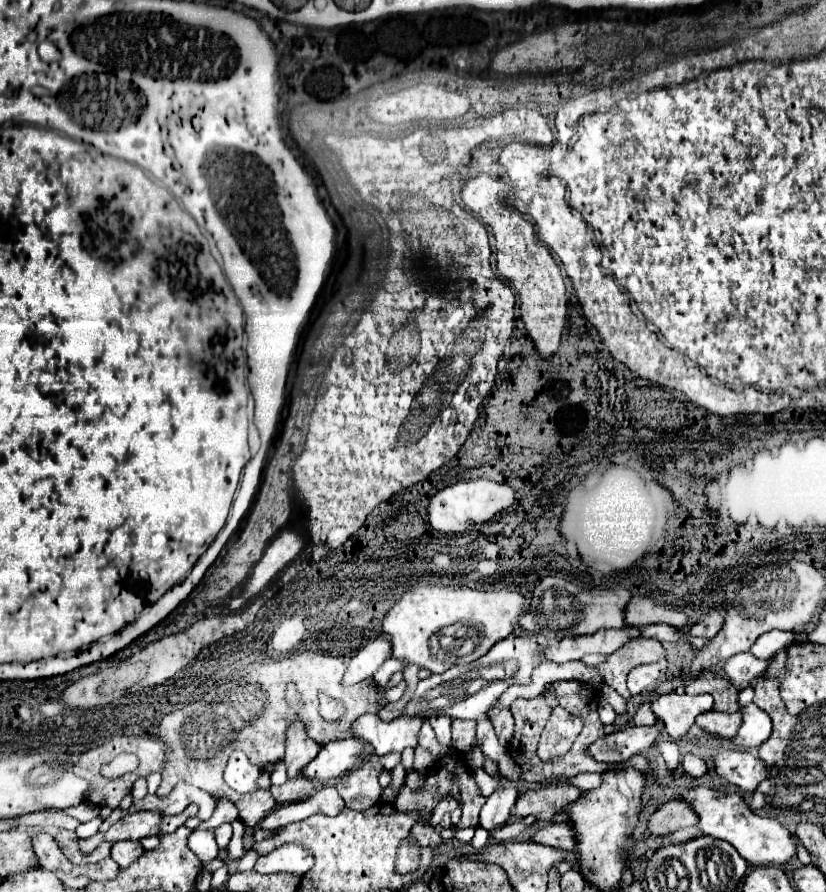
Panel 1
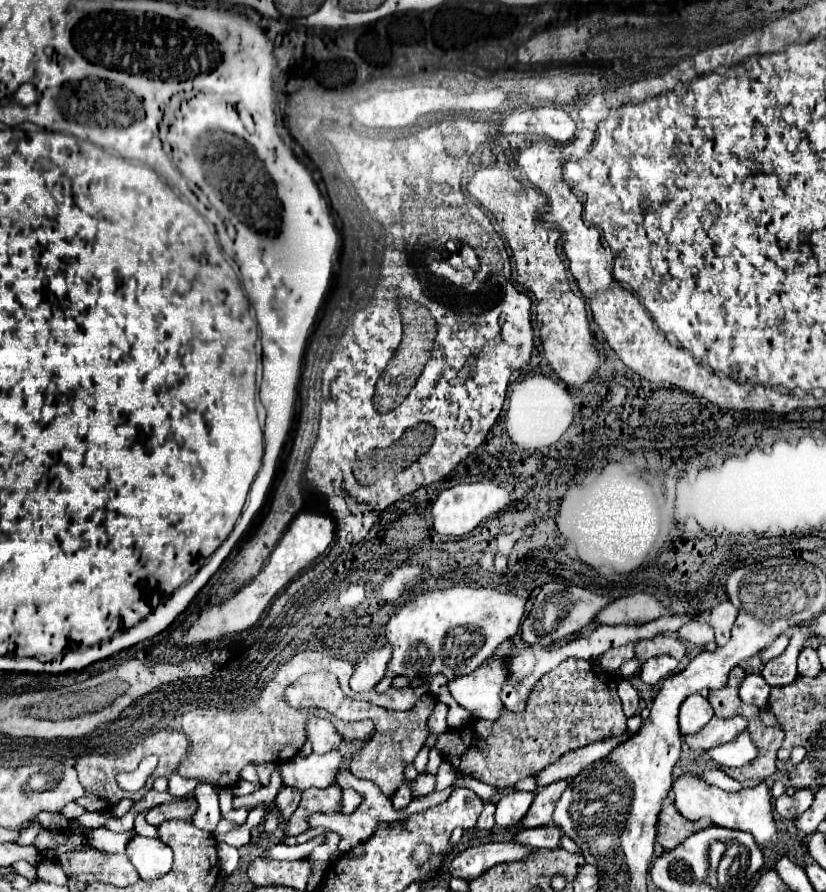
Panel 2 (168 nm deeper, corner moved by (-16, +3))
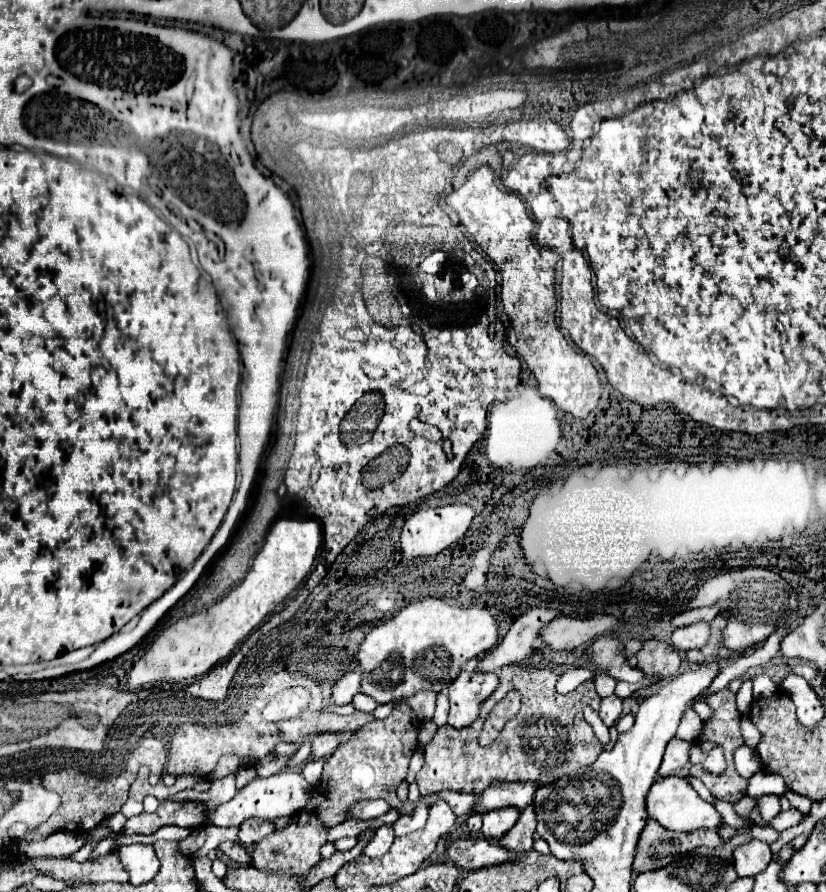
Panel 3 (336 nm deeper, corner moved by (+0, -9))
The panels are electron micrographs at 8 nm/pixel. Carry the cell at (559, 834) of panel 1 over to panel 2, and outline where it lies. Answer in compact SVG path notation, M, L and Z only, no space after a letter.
M540 826L540 828L528 828L528 830L520 830L518 834L514 834L514 842L522 842L522 846L532 846L536 850L542 848L550 848L554 850L560 844L560 836L562 830L556 826Z

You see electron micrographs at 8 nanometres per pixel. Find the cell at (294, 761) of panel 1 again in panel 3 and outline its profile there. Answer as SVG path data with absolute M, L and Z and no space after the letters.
M320 734L312 738L312 760L326 760L336 748L338 748L338 738L334 734Z

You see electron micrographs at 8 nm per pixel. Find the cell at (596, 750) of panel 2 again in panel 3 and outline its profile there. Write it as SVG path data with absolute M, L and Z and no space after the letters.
M494 782L488 790L484 790L484 794L480 794L480 814L506 806L522 810L532 802L540 786L542 782Z

